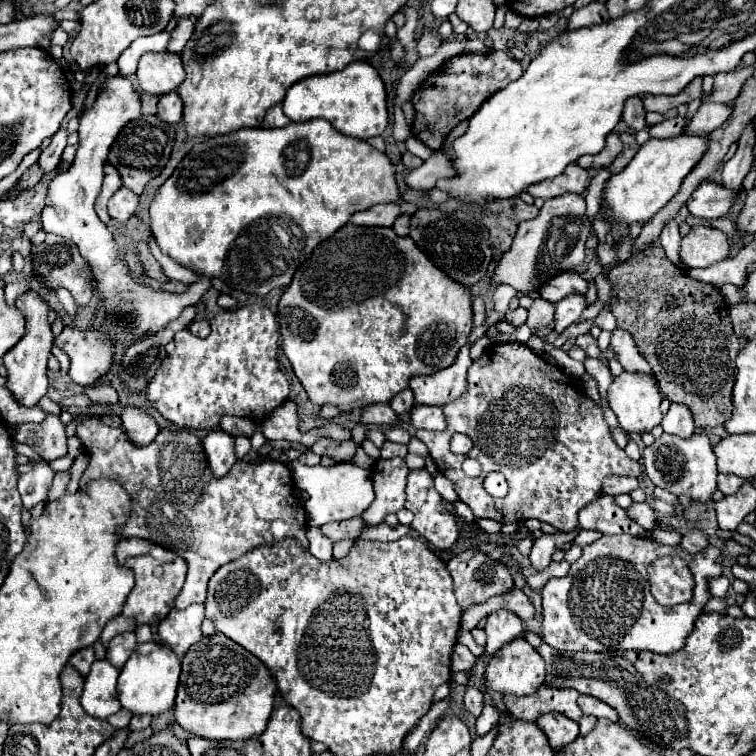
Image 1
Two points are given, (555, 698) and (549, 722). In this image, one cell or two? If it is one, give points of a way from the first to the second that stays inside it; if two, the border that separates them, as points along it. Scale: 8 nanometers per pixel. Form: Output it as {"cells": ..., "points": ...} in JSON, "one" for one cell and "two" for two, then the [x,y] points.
{"cells":"two","points":[[536,722],[536,719],[538,719],[540,715],[551,712],[566,715],[566,717],[569,717],[570,719],[573,719],[574,721],[578,722]]}

